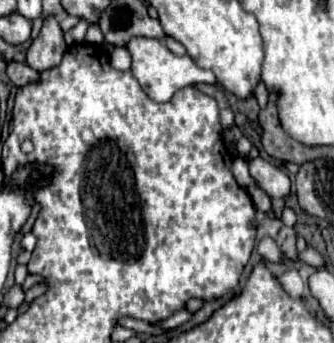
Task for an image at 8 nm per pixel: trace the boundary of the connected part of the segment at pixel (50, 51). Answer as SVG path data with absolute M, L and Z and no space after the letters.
M45 16L39 36L31 42L27 50L27 64L33 70L47 70L61 62L67 44L63 40L63 30L55 16Z

